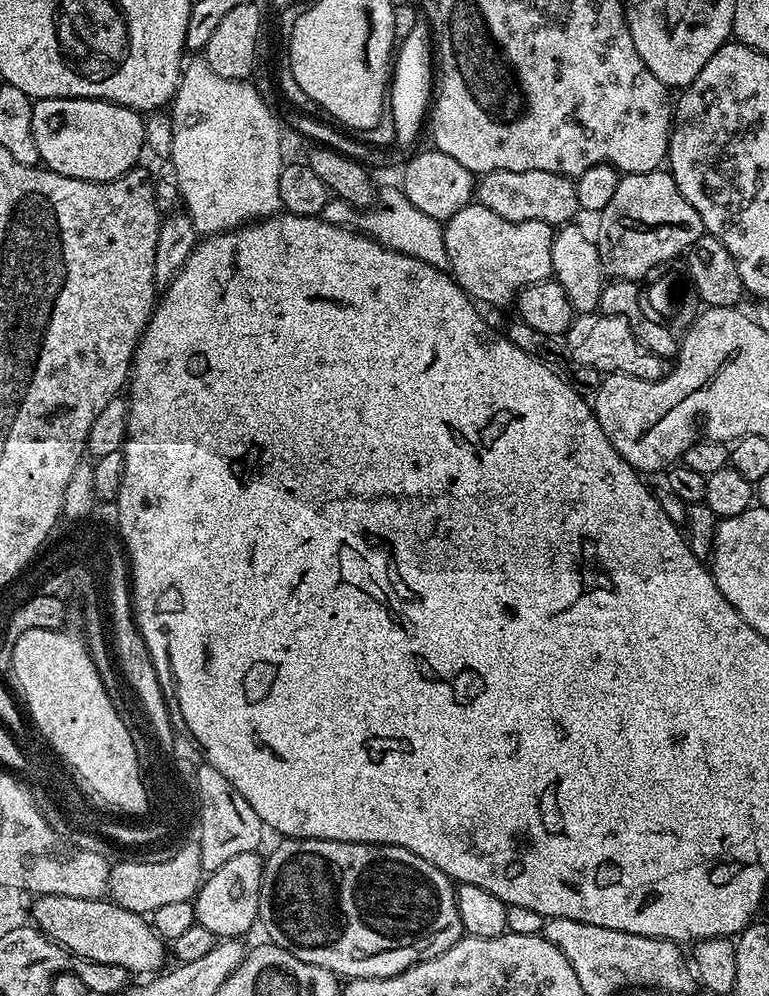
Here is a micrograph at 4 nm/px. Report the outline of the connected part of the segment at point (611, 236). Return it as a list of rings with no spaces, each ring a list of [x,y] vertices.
[[[657,170],[647,172],[646,174],[621,175],[620,181],[618,182],[618,190],[614,190],[614,198],[610,198],[610,203],[598,213],[598,220],[600,220],[600,225],[597,226],[596,232],[594,231],[594,239],[596,241],[596,249],[600,255],[600,267],[604,269],[609,277],[618,280],[643,281],[643,276],[646,275],[647,272],[653,271],[652,273],[655,273],[657,271],[655,268],[658,267],[659,264],[664,264],[667,260],[674,259],[675,256],[683,257],[691,245],[705,233],[702,218],[698,218],[698,210],[694,210],[694,206],[690,206],[690,202],[686,202],[686,198],[682,198],[682,194],[676,188],[676,183],[674,182],[671,172],[667,170]]]

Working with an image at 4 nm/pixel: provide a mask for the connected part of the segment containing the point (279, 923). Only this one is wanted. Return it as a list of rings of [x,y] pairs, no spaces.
[[[284,838],[279,842],[281,844],[264,860],[258,920],[262,928],[264,924],[264,932],[268,935],[265,937],[279,948],[290,950],[290,954],[294,954],[294,958],[298,958],[302,962],[310,962],[310,966],[322,966],[326,970],[330,970],[337,978],[355,978],[357,980],[390,978],[410,966],[421,964],[423,960],[429,960],[450,950],[450,946],[454,946],[454,942],[458,942],[460,937],[465,935],[462,918],[458,914],[457,885],[446,873],[438,870],[438,866],[430,866],[430,862],[426,862],[426,858],[418,858],[418,854],[414,854],[402,846],[390,846],[389,844],[355,844],[337,840],[302,840],[299,838]]]

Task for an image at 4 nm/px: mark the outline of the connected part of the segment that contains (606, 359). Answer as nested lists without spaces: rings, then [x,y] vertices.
[[[593,314],[591,316],[576,316],[572,324],[568,327],[566,341],[568,340],[568,352],[573,361],[578,364],[585,364],[591,368],[597,368],[601,374],[611,374],[621,372],[634,378],[643,380],[660,380],[666,374],[666,360],[663,356],[656,356],[654,353],[643,348],[636,340],[634,330],[626,322],[626,318],[621,316],[606,316],[603,314]]]

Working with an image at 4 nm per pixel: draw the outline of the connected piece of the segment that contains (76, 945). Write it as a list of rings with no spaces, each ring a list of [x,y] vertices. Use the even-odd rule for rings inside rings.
[[[41,896],[30,908],[30,920],[46,936],[67,948],[73,957],[122,966],[130,974],[156,974],[165,967],[166,941],[141,913],[131,912],[112,903],[111,899]],[[164,964],[164,965],[163,965]],[[161,967],[161,968],[160,968]]]

